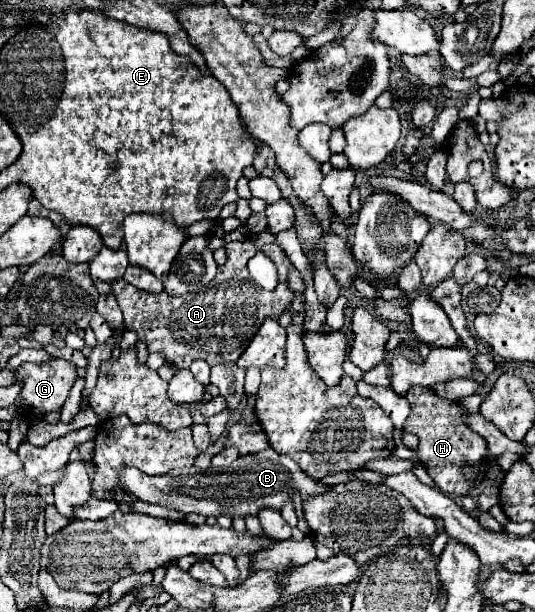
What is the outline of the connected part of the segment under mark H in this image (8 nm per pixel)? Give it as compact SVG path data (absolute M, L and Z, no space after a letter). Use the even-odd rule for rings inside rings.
M410 387L406 399L412 409L408 419L404 421L404 431L418 435L418 459L426 465L426 471L436 483L436 487L452 495L466 495L472 489L480 487L482 483L466 483L466 477L462 477L462 467L466 463L478 463L478 459L484 457L486 441L470 427L464 427L460 419L460 407L448 399L440 399L428 387Z

